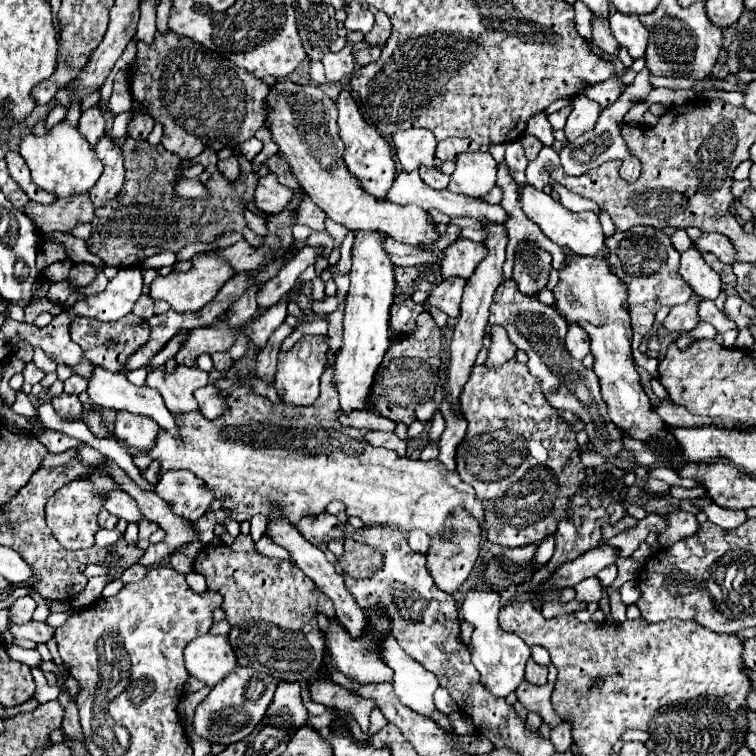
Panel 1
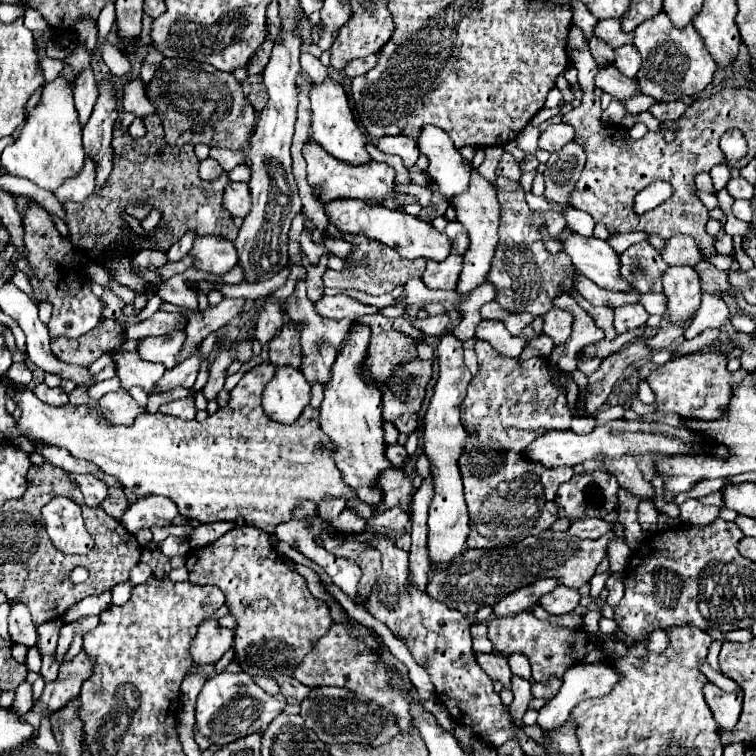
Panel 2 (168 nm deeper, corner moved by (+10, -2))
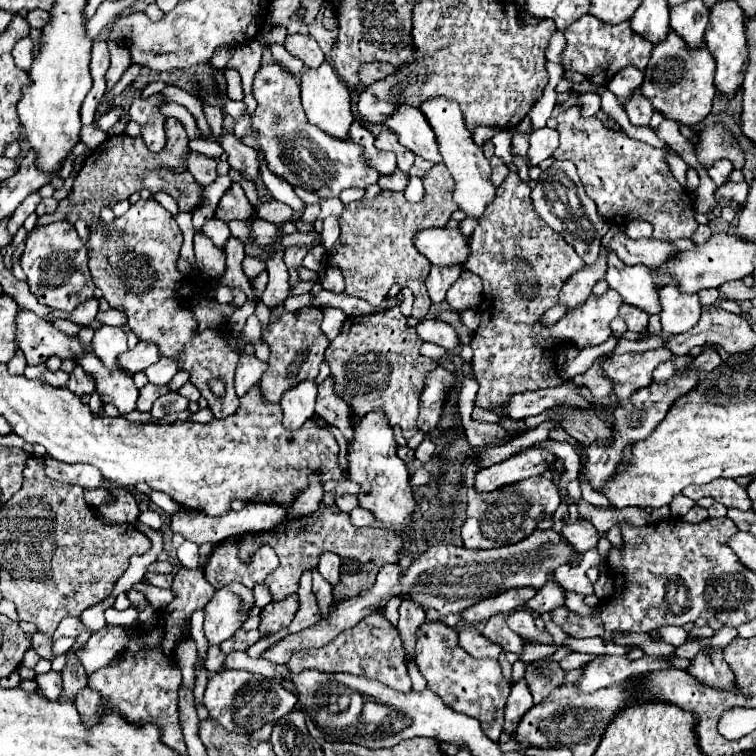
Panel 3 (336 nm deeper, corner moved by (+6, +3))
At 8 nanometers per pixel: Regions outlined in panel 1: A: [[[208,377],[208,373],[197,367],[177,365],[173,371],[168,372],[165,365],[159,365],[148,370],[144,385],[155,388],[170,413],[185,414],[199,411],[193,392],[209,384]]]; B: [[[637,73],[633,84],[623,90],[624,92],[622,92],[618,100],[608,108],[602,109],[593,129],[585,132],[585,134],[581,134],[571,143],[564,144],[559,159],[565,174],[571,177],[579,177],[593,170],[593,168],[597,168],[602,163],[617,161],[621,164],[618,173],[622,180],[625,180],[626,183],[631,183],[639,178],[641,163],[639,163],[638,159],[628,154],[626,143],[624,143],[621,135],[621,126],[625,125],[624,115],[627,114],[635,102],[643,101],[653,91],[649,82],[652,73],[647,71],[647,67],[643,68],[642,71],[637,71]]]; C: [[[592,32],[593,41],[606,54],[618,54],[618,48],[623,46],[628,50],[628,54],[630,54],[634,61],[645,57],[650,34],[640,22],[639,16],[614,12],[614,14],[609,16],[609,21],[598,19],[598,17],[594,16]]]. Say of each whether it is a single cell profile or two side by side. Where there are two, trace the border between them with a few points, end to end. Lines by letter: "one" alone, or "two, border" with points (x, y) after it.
A: one
B: one
C: two, border (609, 21), (609, 29), (614, 39), (620, 45)

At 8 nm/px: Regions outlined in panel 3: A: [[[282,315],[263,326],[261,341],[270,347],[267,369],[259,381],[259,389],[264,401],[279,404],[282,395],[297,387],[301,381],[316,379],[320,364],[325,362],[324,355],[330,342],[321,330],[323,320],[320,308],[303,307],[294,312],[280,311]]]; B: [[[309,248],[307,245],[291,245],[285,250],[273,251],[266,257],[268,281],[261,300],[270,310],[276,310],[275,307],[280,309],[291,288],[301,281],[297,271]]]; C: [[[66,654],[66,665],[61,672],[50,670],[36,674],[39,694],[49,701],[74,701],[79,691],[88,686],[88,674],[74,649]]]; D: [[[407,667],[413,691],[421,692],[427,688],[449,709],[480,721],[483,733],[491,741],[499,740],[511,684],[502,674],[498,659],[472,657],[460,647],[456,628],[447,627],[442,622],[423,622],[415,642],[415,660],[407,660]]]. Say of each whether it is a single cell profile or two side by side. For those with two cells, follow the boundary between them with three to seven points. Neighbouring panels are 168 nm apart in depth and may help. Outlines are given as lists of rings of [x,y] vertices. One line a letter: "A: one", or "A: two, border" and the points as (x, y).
A: one
B: two, border (283, 250), (283, 260), (291, 287)
C: two, border (61, 672), (60, 676), (63, 686), (60, 694), (61, 699)
D: two, border (415, 660), (418, 672), (426, 681), (425, 687)

